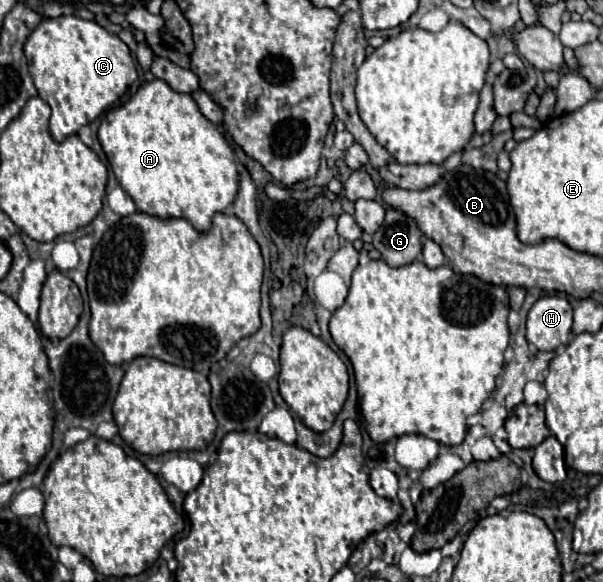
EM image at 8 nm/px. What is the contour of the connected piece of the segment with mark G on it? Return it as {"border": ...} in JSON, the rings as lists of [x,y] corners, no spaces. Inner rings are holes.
{"border":[[[386,210],[384,224],[374,232],[372,246],[392,268],[412,264],[422,252],[422,232],[414,218],[400,210]]]}

